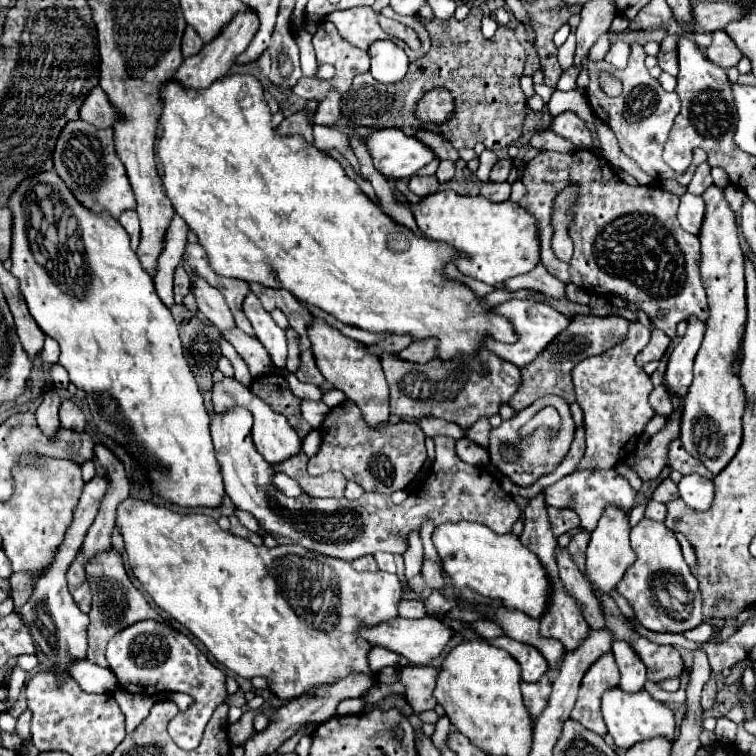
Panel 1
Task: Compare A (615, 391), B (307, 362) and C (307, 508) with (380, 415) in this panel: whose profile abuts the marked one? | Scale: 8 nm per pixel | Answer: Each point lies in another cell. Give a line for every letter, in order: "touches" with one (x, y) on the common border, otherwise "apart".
A: apart
B: touches (317, 366)
C: apart

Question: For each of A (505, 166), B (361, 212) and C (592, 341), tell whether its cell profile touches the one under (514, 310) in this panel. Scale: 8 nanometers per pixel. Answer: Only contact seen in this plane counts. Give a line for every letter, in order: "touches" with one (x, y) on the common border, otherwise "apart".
A: apart
B: touches (505, 321)
C: touches (547, 344)

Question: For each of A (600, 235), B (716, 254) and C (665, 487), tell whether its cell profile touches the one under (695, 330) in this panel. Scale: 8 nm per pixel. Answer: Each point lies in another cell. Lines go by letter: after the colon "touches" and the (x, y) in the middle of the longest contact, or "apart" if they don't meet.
A: touches (696, 319)
B: touches (694, 361)
C: apart

